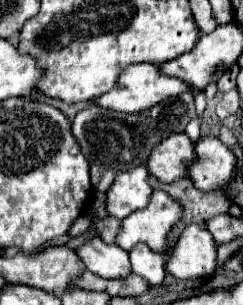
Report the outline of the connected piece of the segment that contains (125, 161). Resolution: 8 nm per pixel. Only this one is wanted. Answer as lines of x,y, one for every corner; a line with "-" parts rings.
192,92
180,94
180,98
172,98
168,102
160,102
160,106
154,106
140,114
120,114
112,110
102,110
96,104
78,112
72,120
72,134
82,146
82,154
88,158
90,180
94,190
106,192
120,172
142,166
158,142
162,142
170,134
184,132
186,124
194,116
196,110

